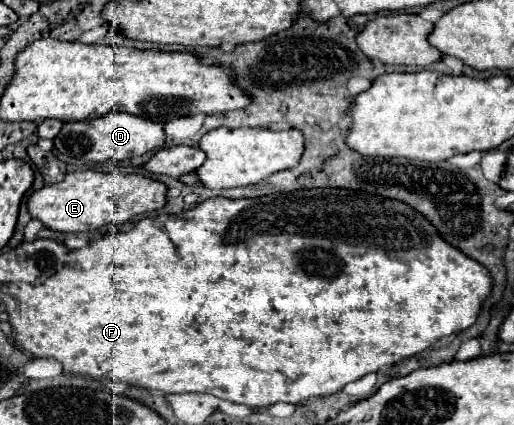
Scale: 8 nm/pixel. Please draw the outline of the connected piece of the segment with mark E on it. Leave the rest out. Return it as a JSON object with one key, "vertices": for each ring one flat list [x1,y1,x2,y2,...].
{"vertices":[[76,171,66,173,60,183,44,185,26,201,32,219,38,219,44,227,64,233,92,231,102,225,122,225,130,217,150,213,166,203,166,187,160,181,152,181,140,175,120,175,118,171]]}

